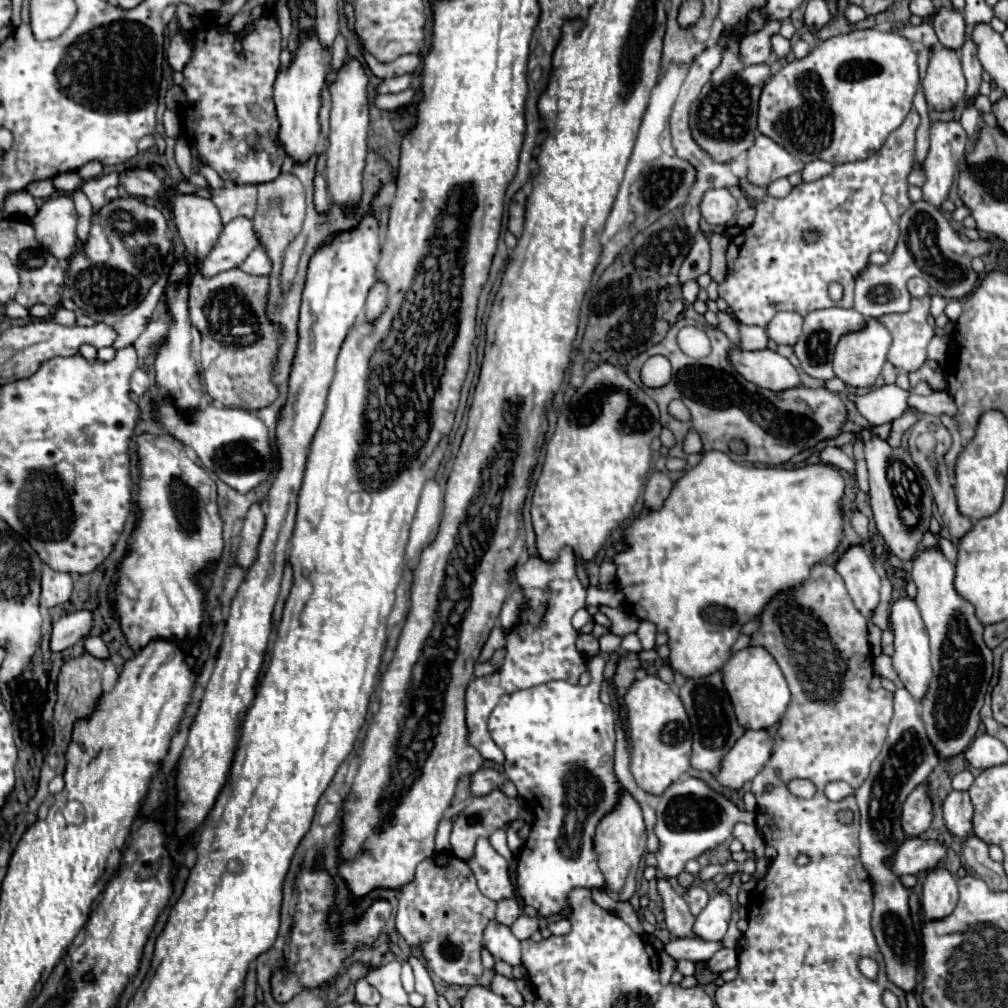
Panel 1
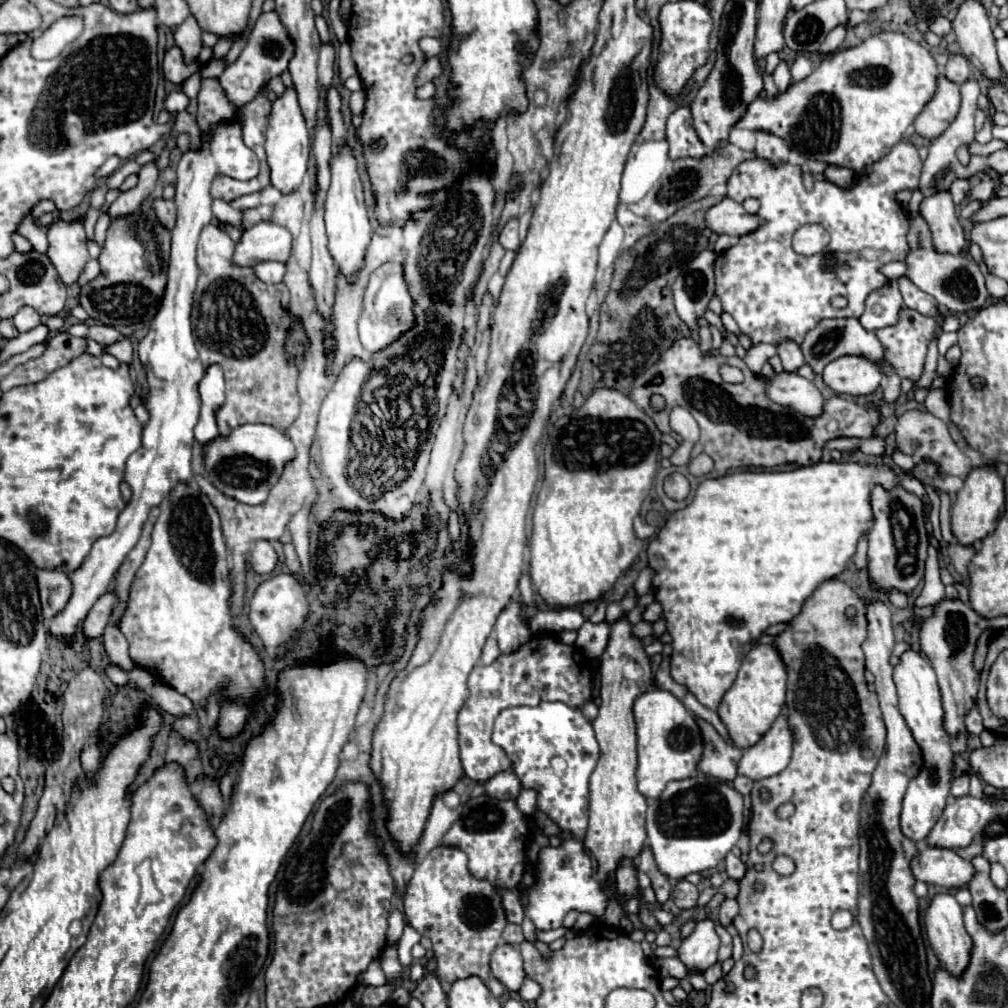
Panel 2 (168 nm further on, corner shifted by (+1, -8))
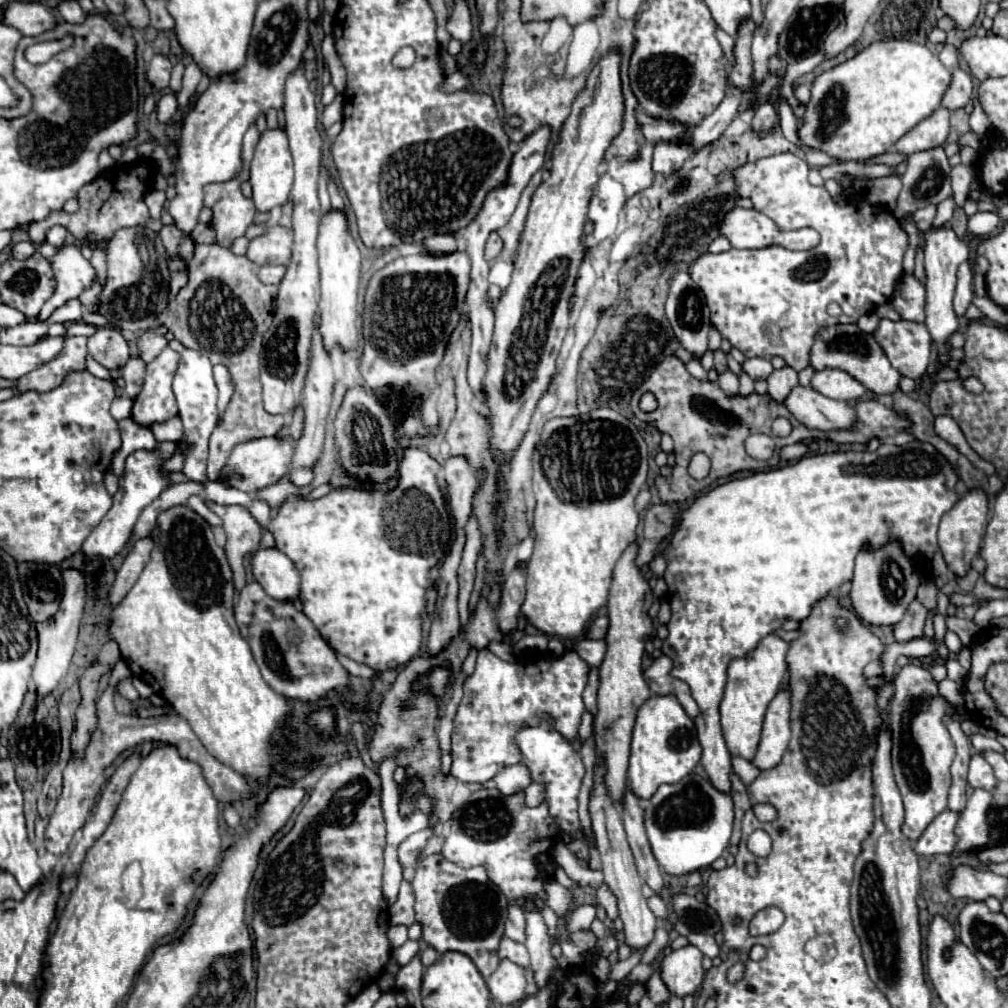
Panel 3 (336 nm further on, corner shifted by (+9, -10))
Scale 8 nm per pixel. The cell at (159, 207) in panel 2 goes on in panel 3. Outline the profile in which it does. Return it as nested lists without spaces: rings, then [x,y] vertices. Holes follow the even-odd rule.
[[[163,226],[163,230],[159,232],[159,238],[161,238],[161,242],[163,242],[169,258],[179,258],[183,262],[189,262],[193,258],[195,244],[177,226]]]

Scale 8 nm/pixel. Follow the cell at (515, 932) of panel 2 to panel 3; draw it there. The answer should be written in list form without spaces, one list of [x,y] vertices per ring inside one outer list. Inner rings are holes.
[[[503,938],[501,946],[499,946],[499,956],[501,956],[501,958],[507,958],[507,960],[523,966],[523,968],[529,966],[529,954],[527,954],[525,944],[511,942],[509,938]]]

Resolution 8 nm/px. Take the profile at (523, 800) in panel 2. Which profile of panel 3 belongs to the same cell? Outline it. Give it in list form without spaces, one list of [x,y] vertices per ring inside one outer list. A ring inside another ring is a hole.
[[[531,784],[525,790],[525,802],[527,806],[539,806],[545,796],[545,784]]]

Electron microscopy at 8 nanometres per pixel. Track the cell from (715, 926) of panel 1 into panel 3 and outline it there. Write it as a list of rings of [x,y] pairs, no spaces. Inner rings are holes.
[[[685,946],[661,960],[661,980],[665,982],[671,996],[685,998],[701,988],[705,970],[701,966],[701,950],[695,946]]]

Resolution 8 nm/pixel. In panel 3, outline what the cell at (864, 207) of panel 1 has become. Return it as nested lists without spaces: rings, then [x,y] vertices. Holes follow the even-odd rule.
[[[787,152],[745,164],[737,168],[733,176],[737,194],[751,198],[753,208],[765,212],[781,230],[805,226],[815,228],[821,234],[821,242],[813,250],[791,252],[779,246],[769,246],[763,250],[731,248],[721,254],[705,252],[689,266],[689,274],[703,292],[711,310],[711,322],[719,330],[721,338],[727,338],[733,348],[741,350],[749,358],[757,356],[771,360],[773,356],[781,356],[797,372],[809,366],[809,352],[819,330],[835,324],[855,324],[863,314],[875,312],[875,308],[891,300],[895,284],[903,274],[903,254],[907,250],[907,234],[891,212],[869,206],[865,200],[857,198],[851,198],[849,204],[839,206],[825,188],[809,184],[808,172],[809,166],[805,160]]]

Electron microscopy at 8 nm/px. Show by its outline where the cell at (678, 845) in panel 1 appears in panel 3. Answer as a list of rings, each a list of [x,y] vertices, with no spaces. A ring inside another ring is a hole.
[[[689,774],[677,784],[663,784],[645,804],[645,830],[657,862],[669,874],[689,874],[713,864],[729,844],[733,800],[719,794],[703,774]]]

